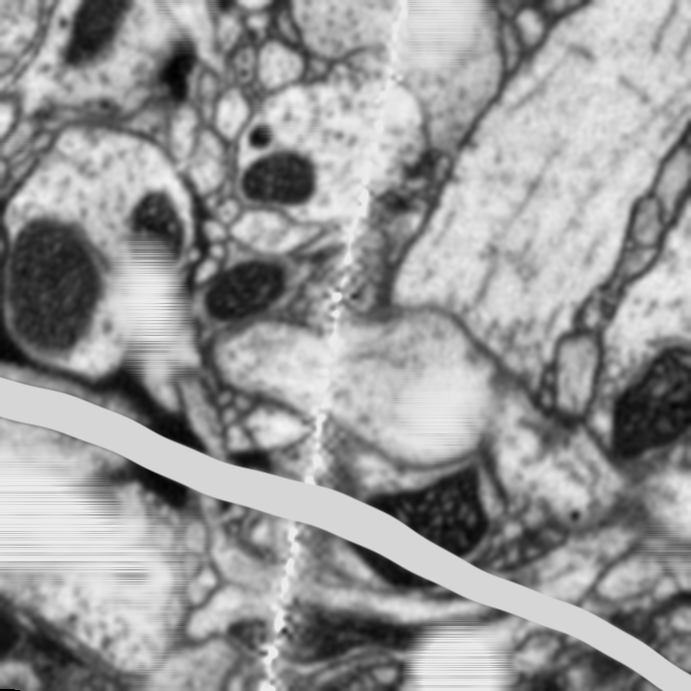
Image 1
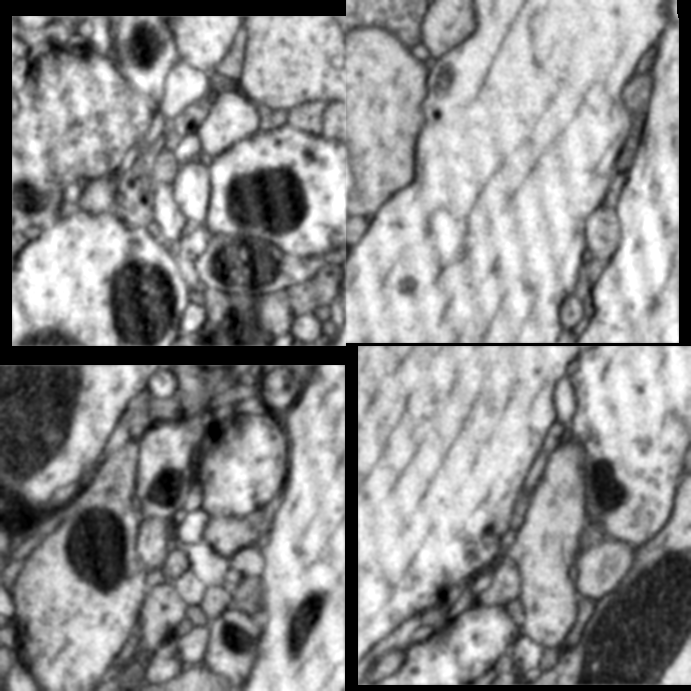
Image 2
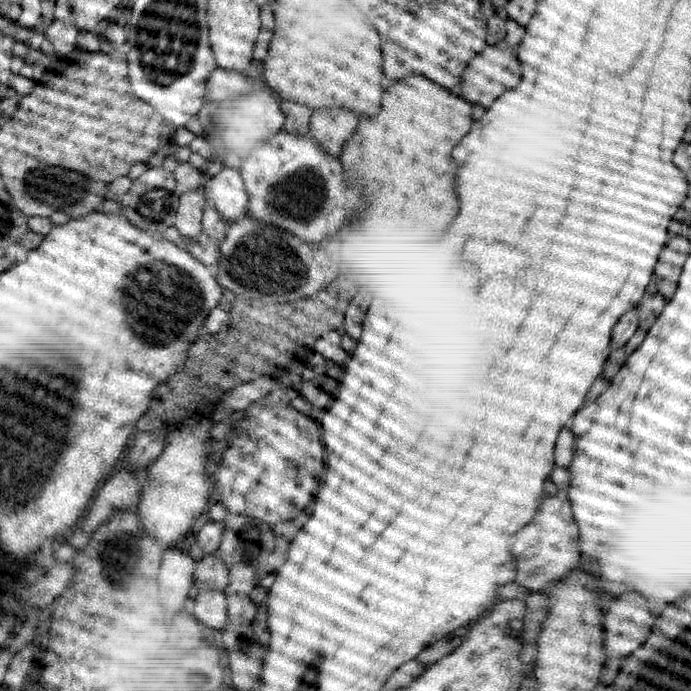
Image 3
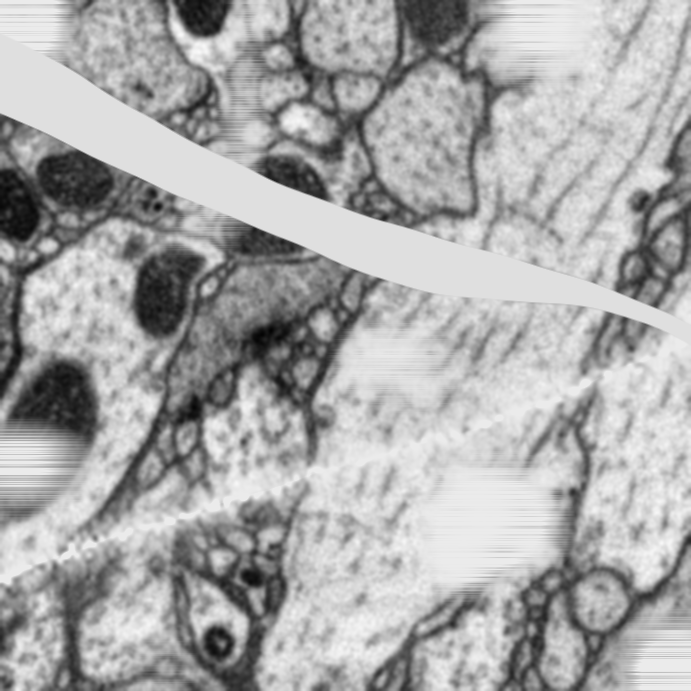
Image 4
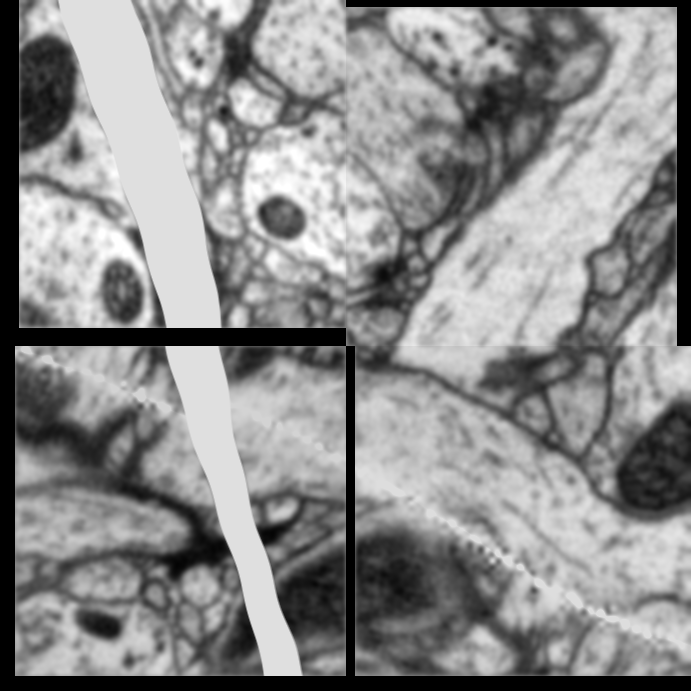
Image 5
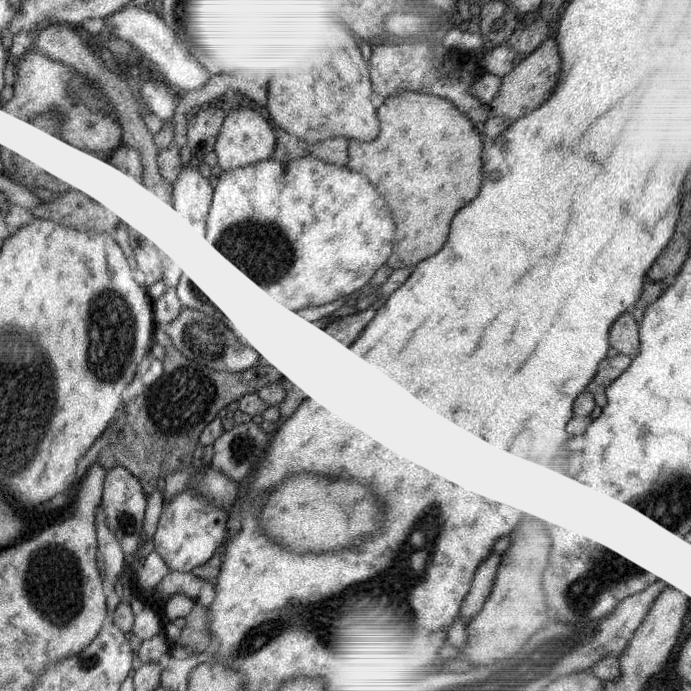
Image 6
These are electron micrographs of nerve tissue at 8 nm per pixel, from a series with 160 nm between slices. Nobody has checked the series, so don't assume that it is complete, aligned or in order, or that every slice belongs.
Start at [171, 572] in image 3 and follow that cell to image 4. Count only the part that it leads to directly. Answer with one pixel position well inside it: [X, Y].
[223, 629]

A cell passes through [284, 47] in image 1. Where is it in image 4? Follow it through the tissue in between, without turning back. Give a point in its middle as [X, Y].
[277, 88]

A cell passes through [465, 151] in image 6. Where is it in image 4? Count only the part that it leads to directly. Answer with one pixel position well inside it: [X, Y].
[418, 141]

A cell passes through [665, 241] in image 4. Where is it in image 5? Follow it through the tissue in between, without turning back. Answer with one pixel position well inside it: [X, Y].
[610, 268]

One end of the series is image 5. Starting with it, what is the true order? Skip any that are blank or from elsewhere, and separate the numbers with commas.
5, 1, 6, 2, 3, 4

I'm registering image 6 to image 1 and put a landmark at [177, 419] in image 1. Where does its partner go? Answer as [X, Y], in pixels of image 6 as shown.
[116, 536]

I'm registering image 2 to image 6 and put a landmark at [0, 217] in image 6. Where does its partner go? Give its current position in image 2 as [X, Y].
[18, 211]

